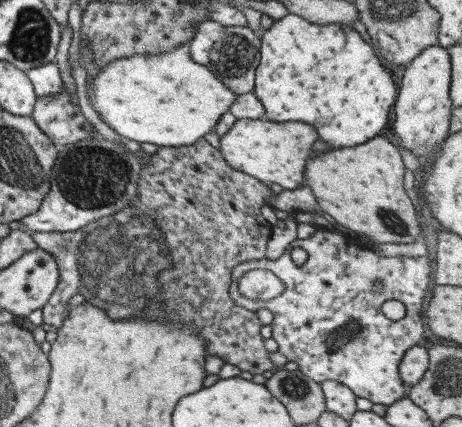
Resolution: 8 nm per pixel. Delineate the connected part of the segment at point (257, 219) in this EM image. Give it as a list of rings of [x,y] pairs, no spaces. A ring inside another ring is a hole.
[[[196,139],[196,143],[191,143],[187,146],[176,146],[173,149],[158,149],[156,153],[153,153],[149,157],[149,161],[139,171],[139,181],[135,185],[136,199],[133,199],[128,204],[128,207],[121,208],[117,213],[107,215],[103,218],[93,220],[89,224],[85,224],[83,228],[79,228],[75,231],[68,232],[47,232],[37,233],[37,231],[31,231],[33,242],[41,249],[45,249],[49,256],[52,256],[54,263],[56,264],[59,280],[53,290],[53,293],[49,296],[45,305],[41,308],[42,323],[47,323],[51,327],[61,327],[63,320],[67,317],[67,303],[73,295],[81,295],[81,299],[84,299],[85,303],[91,303],[93,307],[99,307],[101,311],[105,311],[105,315],[109,319],[179,319],[184,322],[193,324],[196,328],[198,336],[203,336],[207,343],[205,348],[205,355],[217,355],[224,364],[231,364],[239,367],[240,371],[247,371],[252,375],[259,375],[263,371],[269,370],[273,364],[267,357],[268,352],[264,348],[263,337],[259,333],[261,323],[257,319],[257,315],[251,310],[246,310],[244,307],[238,306],[230,299],[227,289],[230,284],[230,271],[233,271],[239,263],[246,263],[247,260],[257,260],[265,256],[265,243],[269,239],[270,228],[272,227],[265,221],[259,212],[261,205],[269,206],[270,200],[275,196],[275,193],[268,189],[268,185],[255,178],[241,173],[241,171],[235,171],[233,168],[229,168],[221,158],[217,149],[214,149],[211,145],[205,141],[205,139]],[[187,181],[196,181],[195,189],[191,193],[193,199],[187,197],[185,193],[185,183]]]

